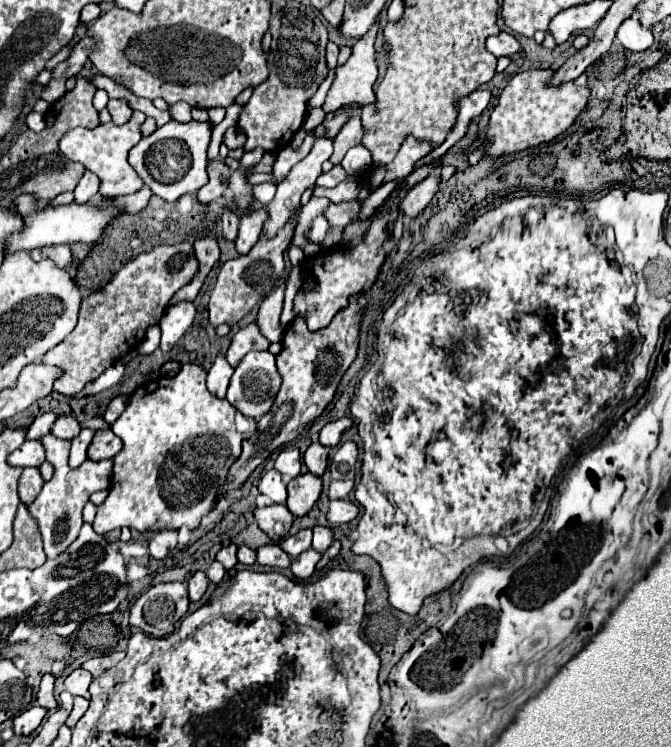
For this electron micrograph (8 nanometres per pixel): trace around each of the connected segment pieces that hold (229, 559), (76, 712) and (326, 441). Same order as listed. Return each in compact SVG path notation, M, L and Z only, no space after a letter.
M232 543L232 545L228 545L228 547L224 547L218 555L216 555L216 559L226 567L226 571L230 571L236 563L238 563L238 559L236 559L236 545Z
M76 697L76 699L74 699L74 709L72 709L72 713L70 713L66 725L68 725L70 729L74 729L74 725L76 725L78 719L86 713L88 707L90 707L90 701L88 701L88 699L84 699L84 697Z
M342 417L336 419L328 425L324 425L324 429L320 431L320 443L326 447L336 447L344 435L344 431L348 431L354 425L354 421L350 417Z

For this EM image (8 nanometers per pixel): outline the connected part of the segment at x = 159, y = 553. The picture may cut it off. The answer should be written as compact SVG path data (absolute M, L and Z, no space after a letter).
M160 531L154 539L150 539L150 555L154 559L164 559L176 547L176 531Z

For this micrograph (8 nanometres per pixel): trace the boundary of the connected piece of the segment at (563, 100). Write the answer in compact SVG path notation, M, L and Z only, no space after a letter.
M528 69L510 77L508 85L502 89L498 97L498 105L494 107L486 137L476 141L476 149L484 149L484 157L506 157L520 153L530 147L538 147L542 143L554 141L558 135L568 131L576 117L588 107L590 89L578 87L574 81L550 85L556 69Z

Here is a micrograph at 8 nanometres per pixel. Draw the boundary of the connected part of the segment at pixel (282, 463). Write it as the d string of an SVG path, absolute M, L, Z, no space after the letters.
M284 449L284 451L280 451L274 467L276 467L284 477L294 479L294 477L300 475L300 465L302 465L302 461L300 461L300 451L298 451L298 449Z

